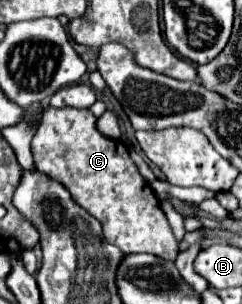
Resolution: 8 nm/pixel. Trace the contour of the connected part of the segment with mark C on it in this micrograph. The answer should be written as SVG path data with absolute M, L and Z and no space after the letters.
M46 107L38 131L32 137L32 155L34 155L34 165L42 173L62 183L70 191L72 199L102 223L104 237L108 243L120 247L124 253L154 253L168 261L176 259L178 241L172 233L172 227L164 211L160 209L160 201L138 173L134 161L128 155L126 145L120 139L104 137L96 129L96 117L92 115L92 111L76 109L76 107Z

